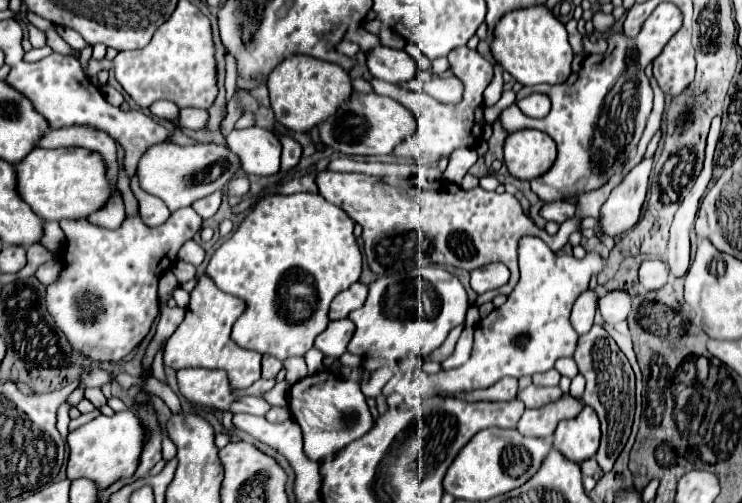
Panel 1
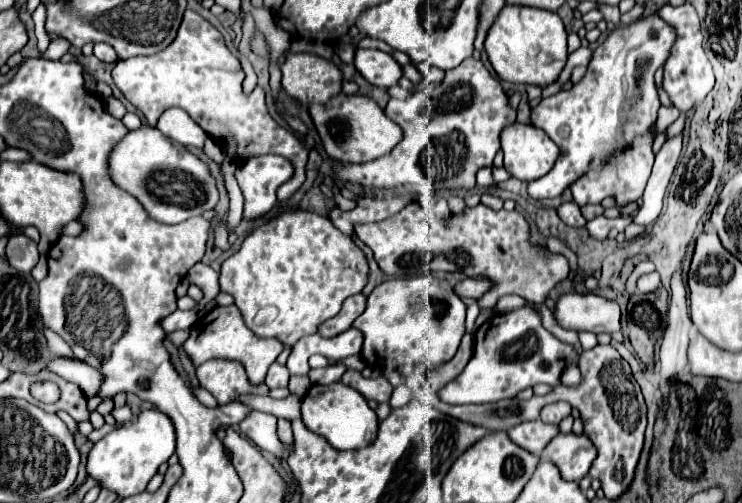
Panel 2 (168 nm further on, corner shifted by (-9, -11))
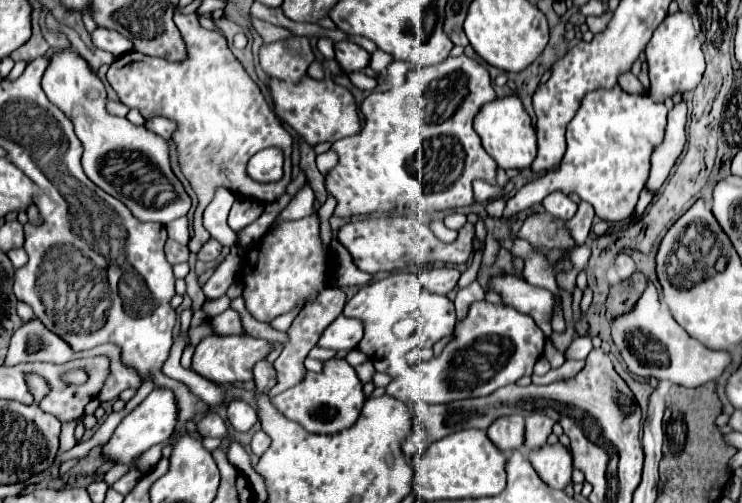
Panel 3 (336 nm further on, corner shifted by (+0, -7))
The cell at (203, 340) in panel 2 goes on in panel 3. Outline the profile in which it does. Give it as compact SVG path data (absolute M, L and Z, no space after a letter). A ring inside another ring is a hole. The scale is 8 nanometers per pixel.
M227 309L227 311L223 311L217 317L205 319L205 323L209 323L213 333L221 335L221 337L225 337L225 335L243 335L245 333L245 329L241 325L241 317L233 309Z

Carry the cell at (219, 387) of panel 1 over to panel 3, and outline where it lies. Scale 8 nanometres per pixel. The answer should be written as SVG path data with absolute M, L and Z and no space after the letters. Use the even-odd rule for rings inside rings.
M209 335L197 345L197 349L193 353L193 371L219 385L237 383L237 381L241 381L241 383L253 381L251 371L253 371L255 363L265 359L271 351L273 351L273 347L265 339L255 339L249 335L227 335L227 337Z

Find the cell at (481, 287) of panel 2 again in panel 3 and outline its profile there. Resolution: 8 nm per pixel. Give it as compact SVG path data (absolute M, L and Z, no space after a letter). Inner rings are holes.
M443 267L443 269L431 269L431 271L421 271L419 273L421 285L429 289L431 293L447 295L451 289L457 287L459 281L459 269L455 267Z

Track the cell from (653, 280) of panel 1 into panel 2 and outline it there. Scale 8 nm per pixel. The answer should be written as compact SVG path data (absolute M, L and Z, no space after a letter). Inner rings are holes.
M658 271L648 273L648 275L642 275L642 277L638 277L638 281L636 281L636 287L638 287L640 293L652 293L652 291L658 289L658 285L660 285L660 275L658 275Z

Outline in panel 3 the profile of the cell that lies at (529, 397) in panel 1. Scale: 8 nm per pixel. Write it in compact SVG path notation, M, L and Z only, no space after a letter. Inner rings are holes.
M535 413L535 415L525 417L525 447L535 449L535 447L545 445L551 433L551 427L553 427L553 419L547 415Z

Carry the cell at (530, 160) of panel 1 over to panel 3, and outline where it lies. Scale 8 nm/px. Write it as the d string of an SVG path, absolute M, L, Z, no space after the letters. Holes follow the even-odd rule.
M517 95L497 99L495 103L487 103L475 117L475 131L479 133L485 151L497 161L503 169L527 169L535 161L537 155L537 135L529 115L525 113Z

